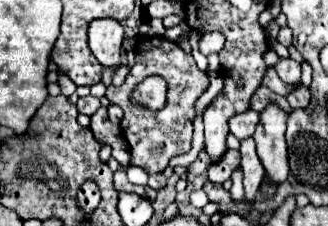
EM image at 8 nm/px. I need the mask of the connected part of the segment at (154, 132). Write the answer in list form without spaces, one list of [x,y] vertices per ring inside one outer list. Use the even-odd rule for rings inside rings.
[[[151,38],[149,46],[137,46],[135,48],[135,60],[137,62],[131,68],[131,72],[127,74],[125,82],[119,88],[109,86],[107,98],[111,100],[111,104],[121,106],[125,112],[125,116],[121,120],[121,130],[129,142],[129,148],[131,148],[131,164],[145,168],[149,174],[155,174],[155,172],[163,172],[167,168],[167,162],[173,156],[183,154],[191,148],[193,118],[195,118],[193,104],[207,90],[209,78],[205,72],[201,72],[197,68],[191,54],[185,54],[177,46],[177,42],[169,42],[165,38]],[[151,72],[163,76],[167,86],[169,86],[167,104],[157,114],[153,114],[149,110],[139,110],[129,102],[129,94],[131,94],[133,86],[137,86],[137,82],[141,82]]]

